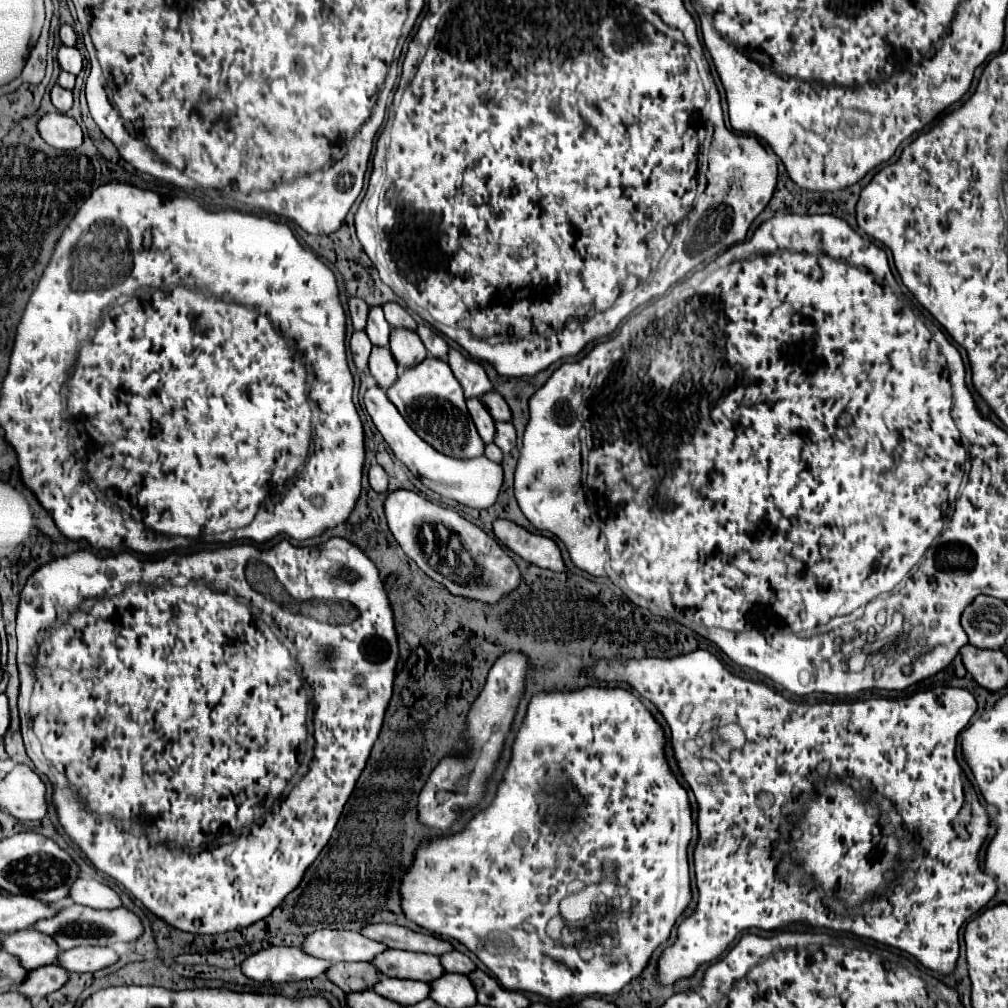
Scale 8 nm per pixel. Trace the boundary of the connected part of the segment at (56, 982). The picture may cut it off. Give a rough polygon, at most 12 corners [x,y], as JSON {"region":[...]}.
{"region":[[59,965],[29,971],[17,991],[29,999],[61,989],[69,973]]}

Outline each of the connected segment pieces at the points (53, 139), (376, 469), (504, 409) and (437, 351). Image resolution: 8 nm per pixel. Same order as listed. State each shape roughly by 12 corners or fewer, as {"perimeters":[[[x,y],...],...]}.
{"perimeters":[[[45,113],[37,129],[55,149],[77,149],[83,133],[65,113]],[[381,465],[369,467],[369,483],[377,493],[387,491],[387,473]],[[497,391],[481,401],[495,421],[511,421],[511,409]],[[425,323],[417,325],[425,349],[433,357],[447,357],[445,339]]]}

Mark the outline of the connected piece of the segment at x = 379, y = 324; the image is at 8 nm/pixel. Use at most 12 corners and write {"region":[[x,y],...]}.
{"region":[[371,307],[365,333],[373,345],[389,345],[381,307]]}

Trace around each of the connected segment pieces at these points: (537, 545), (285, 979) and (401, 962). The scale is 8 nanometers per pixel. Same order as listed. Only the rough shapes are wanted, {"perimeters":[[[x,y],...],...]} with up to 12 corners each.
{"perimeters":[[[509,519],[493,521],[493,533],[527,563],[565,569],[551,537],[529,533]],[[271,946],[241,963],[257,983],[319,977],[331,963]],[[387,949],[373,959],[381,975],[433,981],[443,975],[435,955]]]}

